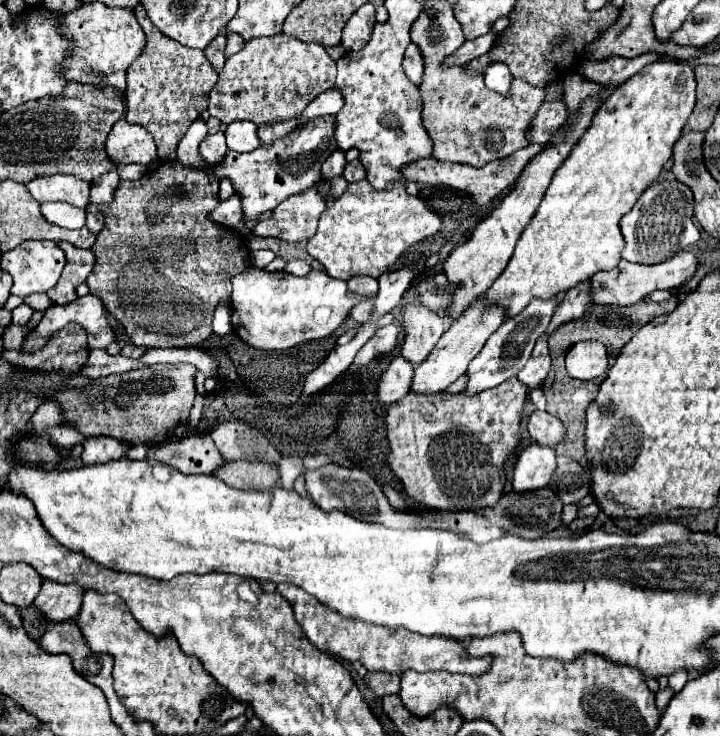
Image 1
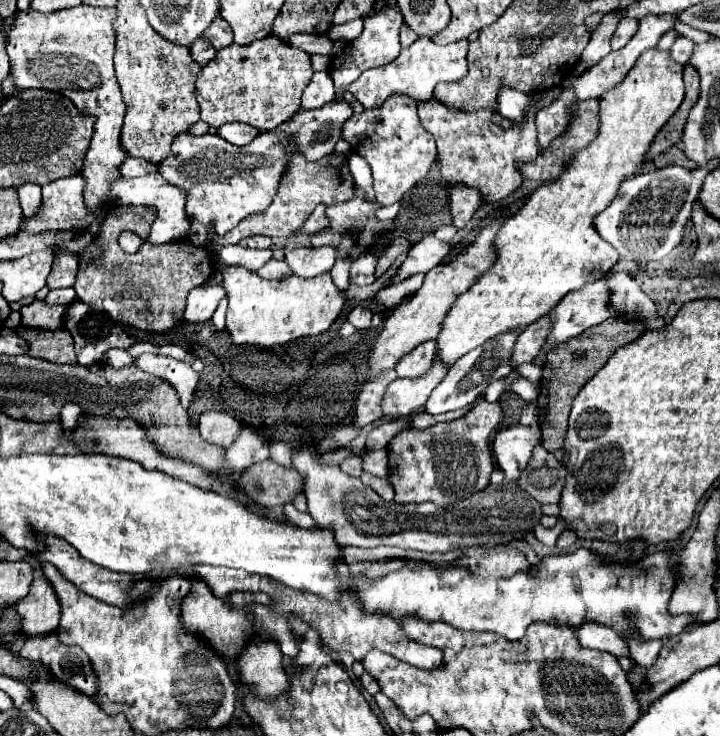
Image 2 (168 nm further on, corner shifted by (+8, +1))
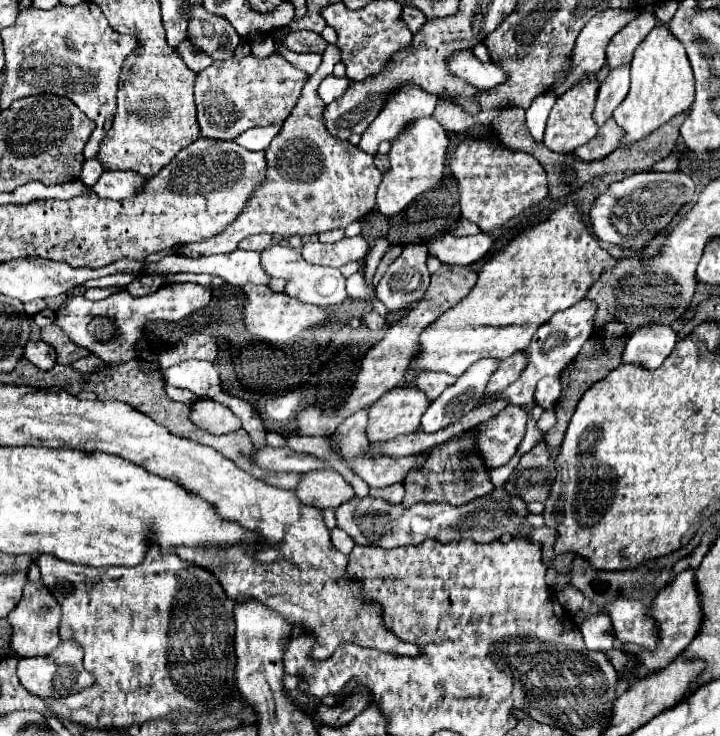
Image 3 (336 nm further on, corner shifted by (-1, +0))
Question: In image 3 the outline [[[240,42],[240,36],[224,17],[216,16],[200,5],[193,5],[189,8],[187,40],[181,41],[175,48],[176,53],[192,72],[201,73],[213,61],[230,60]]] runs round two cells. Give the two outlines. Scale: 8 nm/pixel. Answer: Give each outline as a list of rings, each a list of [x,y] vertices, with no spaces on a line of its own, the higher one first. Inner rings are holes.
[[[200,5],[189,8],[187,40],[213,61],[230,60],[241,42],[224,17],[216,16]]]
[[[188,40],[181,41],[175,48],[181,60],[194,73],[201,73],[213,63],[213,59],[206,55],[206,53],[201,53],[198,49],[195,49],[194,45]]]

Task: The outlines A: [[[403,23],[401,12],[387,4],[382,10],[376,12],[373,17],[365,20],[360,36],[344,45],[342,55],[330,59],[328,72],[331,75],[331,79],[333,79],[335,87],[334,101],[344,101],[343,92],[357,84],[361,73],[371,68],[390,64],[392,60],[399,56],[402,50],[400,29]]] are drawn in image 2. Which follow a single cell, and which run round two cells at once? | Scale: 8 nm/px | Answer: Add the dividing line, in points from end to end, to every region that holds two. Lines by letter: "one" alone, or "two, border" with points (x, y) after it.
A: one

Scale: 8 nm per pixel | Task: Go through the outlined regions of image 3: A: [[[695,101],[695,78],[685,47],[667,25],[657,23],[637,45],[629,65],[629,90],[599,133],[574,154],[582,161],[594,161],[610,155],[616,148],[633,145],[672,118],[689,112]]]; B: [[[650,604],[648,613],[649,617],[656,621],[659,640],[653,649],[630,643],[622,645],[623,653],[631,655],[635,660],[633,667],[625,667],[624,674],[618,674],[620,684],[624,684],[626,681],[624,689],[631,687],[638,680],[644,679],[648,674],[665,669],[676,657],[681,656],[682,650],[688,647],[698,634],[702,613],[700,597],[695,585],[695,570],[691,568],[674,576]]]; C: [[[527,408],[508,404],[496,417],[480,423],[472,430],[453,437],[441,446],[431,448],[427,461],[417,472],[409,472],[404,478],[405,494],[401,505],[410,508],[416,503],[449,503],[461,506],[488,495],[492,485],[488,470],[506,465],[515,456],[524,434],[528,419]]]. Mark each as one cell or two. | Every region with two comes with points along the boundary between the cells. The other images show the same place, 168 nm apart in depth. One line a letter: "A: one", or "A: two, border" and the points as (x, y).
A: two, border (612, 118), (624, 132), (619, 141), (619, 147)
B: one
C: two, border (464, 435), (467, 435), (476, 445), (476, 453), (487, 470)

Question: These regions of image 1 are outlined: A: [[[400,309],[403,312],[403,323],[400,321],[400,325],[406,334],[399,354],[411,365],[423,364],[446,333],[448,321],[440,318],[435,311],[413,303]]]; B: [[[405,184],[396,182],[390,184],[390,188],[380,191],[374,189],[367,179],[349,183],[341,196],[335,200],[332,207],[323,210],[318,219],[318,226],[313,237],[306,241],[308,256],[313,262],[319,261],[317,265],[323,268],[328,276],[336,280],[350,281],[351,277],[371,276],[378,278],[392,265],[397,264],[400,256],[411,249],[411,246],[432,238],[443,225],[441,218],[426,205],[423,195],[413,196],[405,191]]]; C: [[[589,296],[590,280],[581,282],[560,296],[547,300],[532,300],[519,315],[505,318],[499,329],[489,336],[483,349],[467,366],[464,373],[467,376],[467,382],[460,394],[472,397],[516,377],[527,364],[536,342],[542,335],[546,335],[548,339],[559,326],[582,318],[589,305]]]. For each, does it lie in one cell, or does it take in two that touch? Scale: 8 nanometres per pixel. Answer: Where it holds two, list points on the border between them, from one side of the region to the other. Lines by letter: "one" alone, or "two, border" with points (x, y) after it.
A: one
B: one
C: two, border (561, 295), (561, 299), (543, 331), (544, 334)

